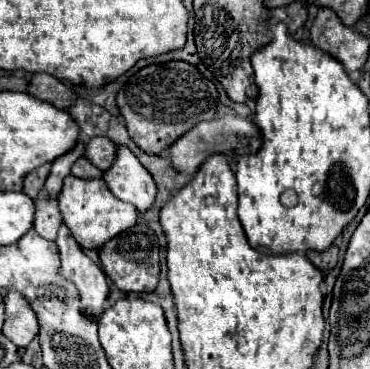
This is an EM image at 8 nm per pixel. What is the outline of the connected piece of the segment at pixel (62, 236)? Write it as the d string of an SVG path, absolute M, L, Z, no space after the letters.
M65 224L59 228L59 236L55 242L61 256L59 274L65 280L73 282L79 290L83 314L91 318L101 316L105 300L109 298L109 286L103 270L83 254L81 246L73 240Z

